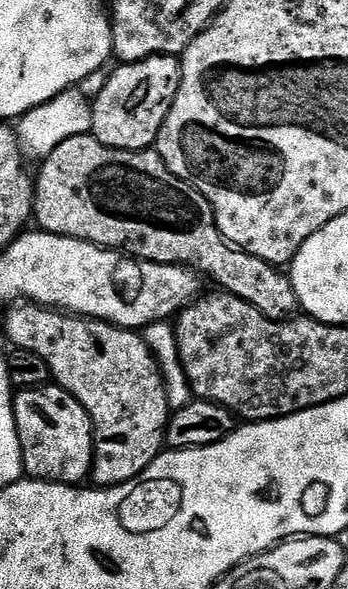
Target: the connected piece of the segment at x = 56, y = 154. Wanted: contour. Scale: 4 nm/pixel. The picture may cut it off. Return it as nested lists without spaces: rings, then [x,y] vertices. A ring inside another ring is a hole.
[[[87,133],[77,135],[76,137],[68,137],[68,141],[60,141],[60,145],[56,145],[46,158],[41,160],[38,171],[38,180],[32,183],[32,215],[34,211],[34,219],[41,230],[47,231],[49,235],[63,235],[69,239],[79,239],[85,243],[94,243],[97,247],[108,251],[120,251],[124,255],[129,255],[135,259],[141,259],[147,263],[167,263],[173,267],[187,268],[199,276],[211,279],[214,283],[219,283],[221,290],[227,295],[235,295],[240,297],[248,305],[255,307],[261,315],[269,319],[283,320],[299,314],[298,298],[296,297],[289,278],[282,275],[277,266],[273,263],[266,263],[260,257],[252,257],[246,251],[240,251],[236,247],[231,247],[227,243],[226,238],[218,232],[217,225],[214,224],[214,217],[210,213],[210,208],[199,196],[195,195],[186,184],[182,183],[168,168],[164,165],[164,161],[158,156],[157,150],[147,149],[145,151],[121,151],[115,147],[105,147],[99,139],[95,139],[93,134]]]

